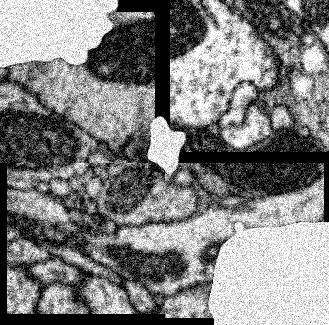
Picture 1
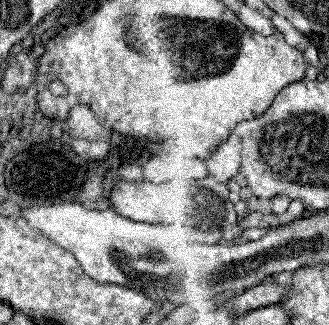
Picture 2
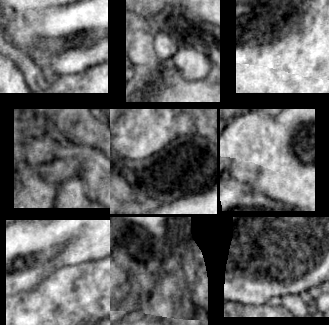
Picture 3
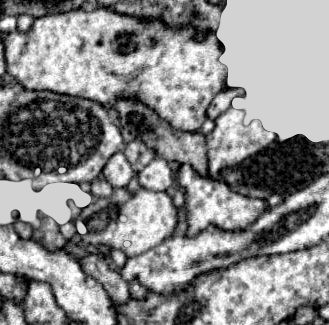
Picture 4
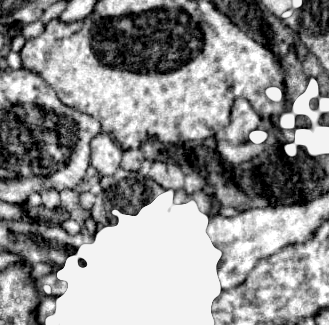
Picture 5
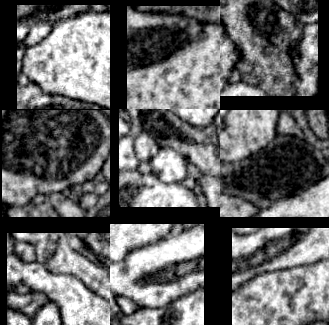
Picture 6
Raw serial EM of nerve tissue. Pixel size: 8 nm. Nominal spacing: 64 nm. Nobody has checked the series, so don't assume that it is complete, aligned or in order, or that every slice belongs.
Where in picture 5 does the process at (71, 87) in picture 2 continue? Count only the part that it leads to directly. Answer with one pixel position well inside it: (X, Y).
(146, 64)

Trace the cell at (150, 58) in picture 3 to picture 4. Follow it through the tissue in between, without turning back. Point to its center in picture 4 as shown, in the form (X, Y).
(118, 172)

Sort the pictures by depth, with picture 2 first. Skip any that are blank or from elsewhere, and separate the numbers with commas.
2, 5, 1, 3, 6, 4

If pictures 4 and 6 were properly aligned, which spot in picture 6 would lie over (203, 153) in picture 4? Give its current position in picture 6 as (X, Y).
(212, 143)

